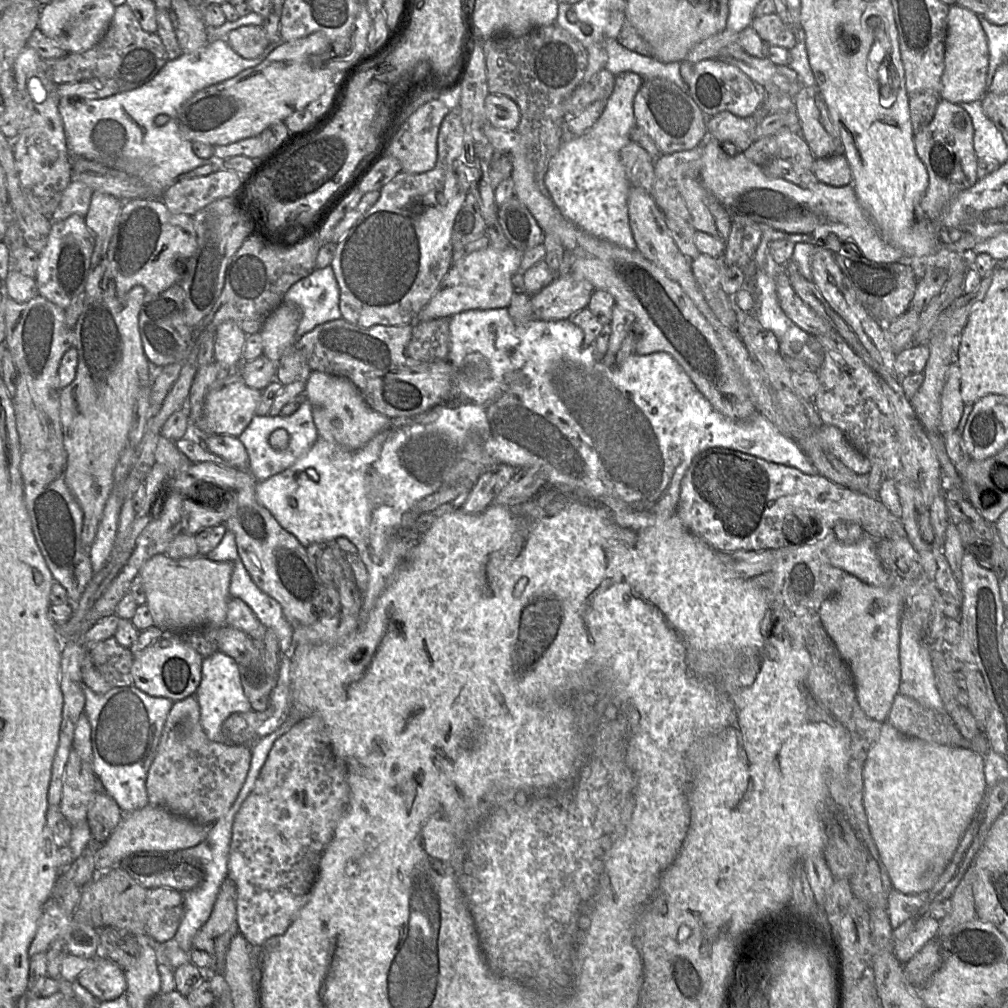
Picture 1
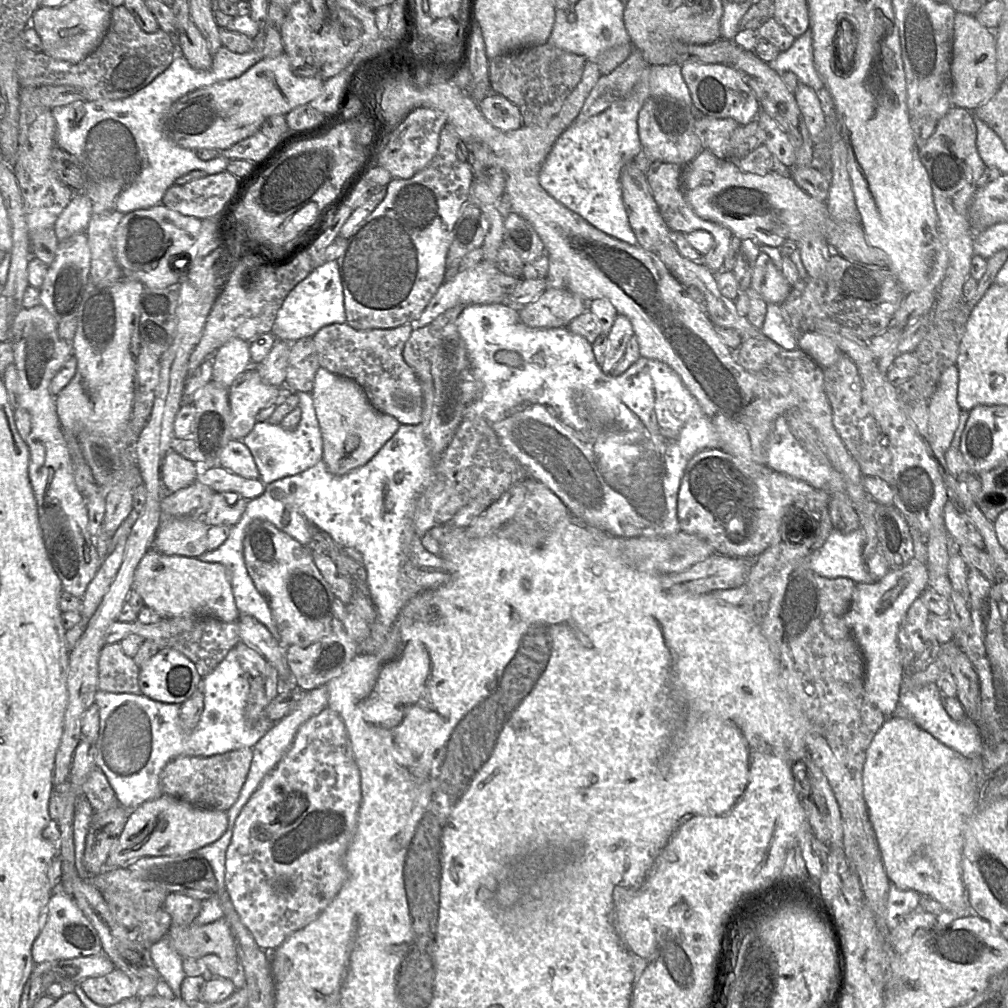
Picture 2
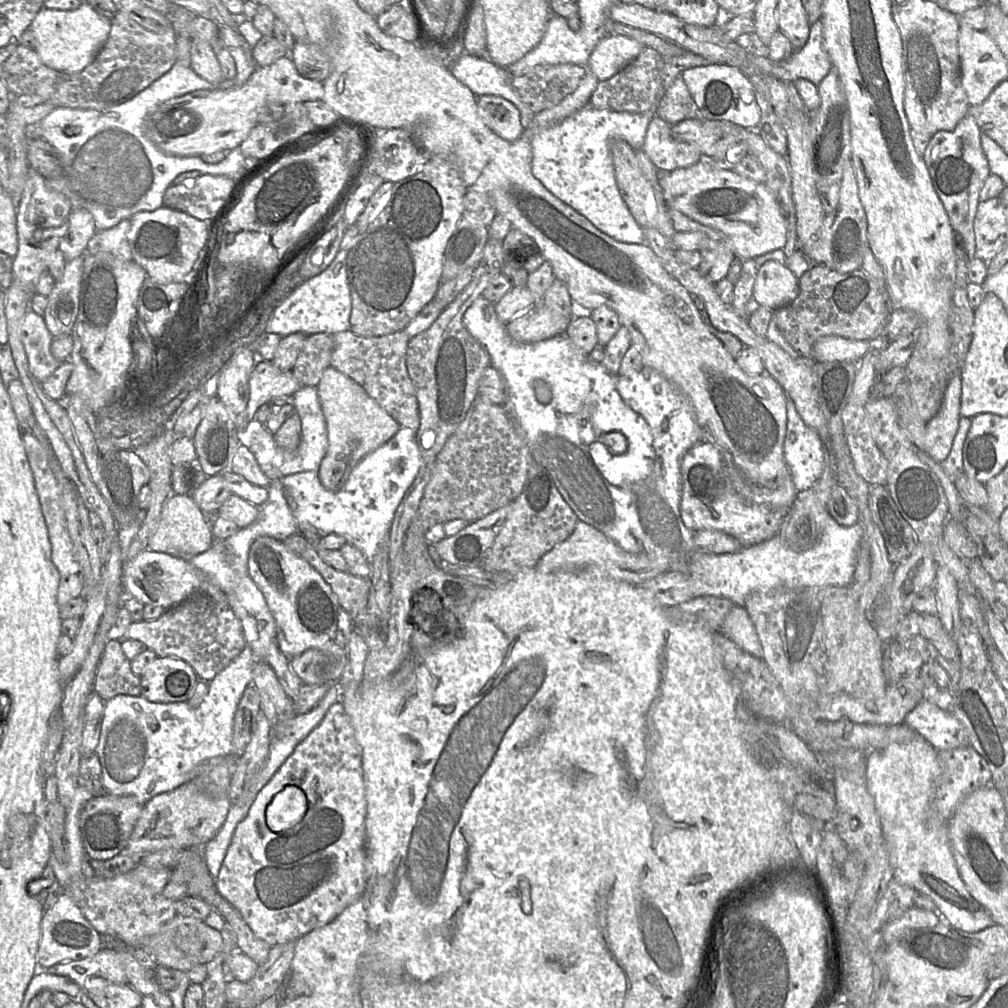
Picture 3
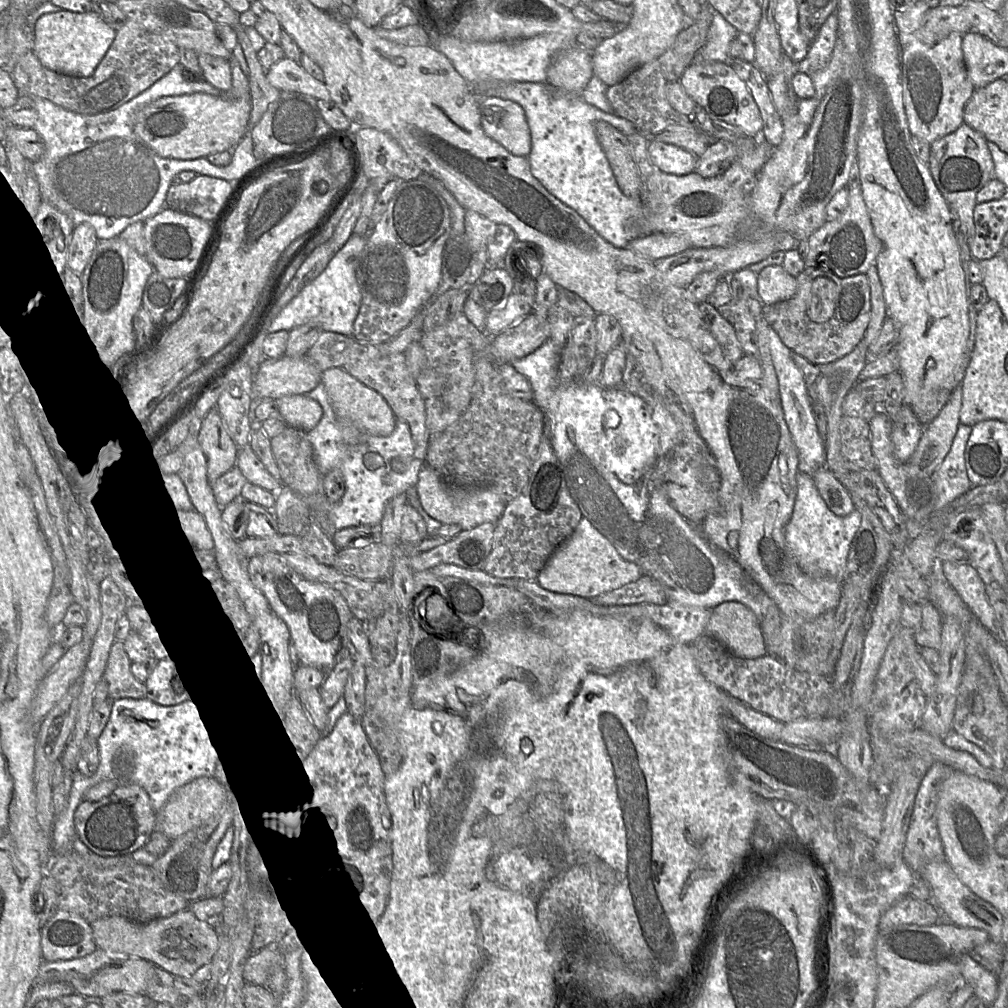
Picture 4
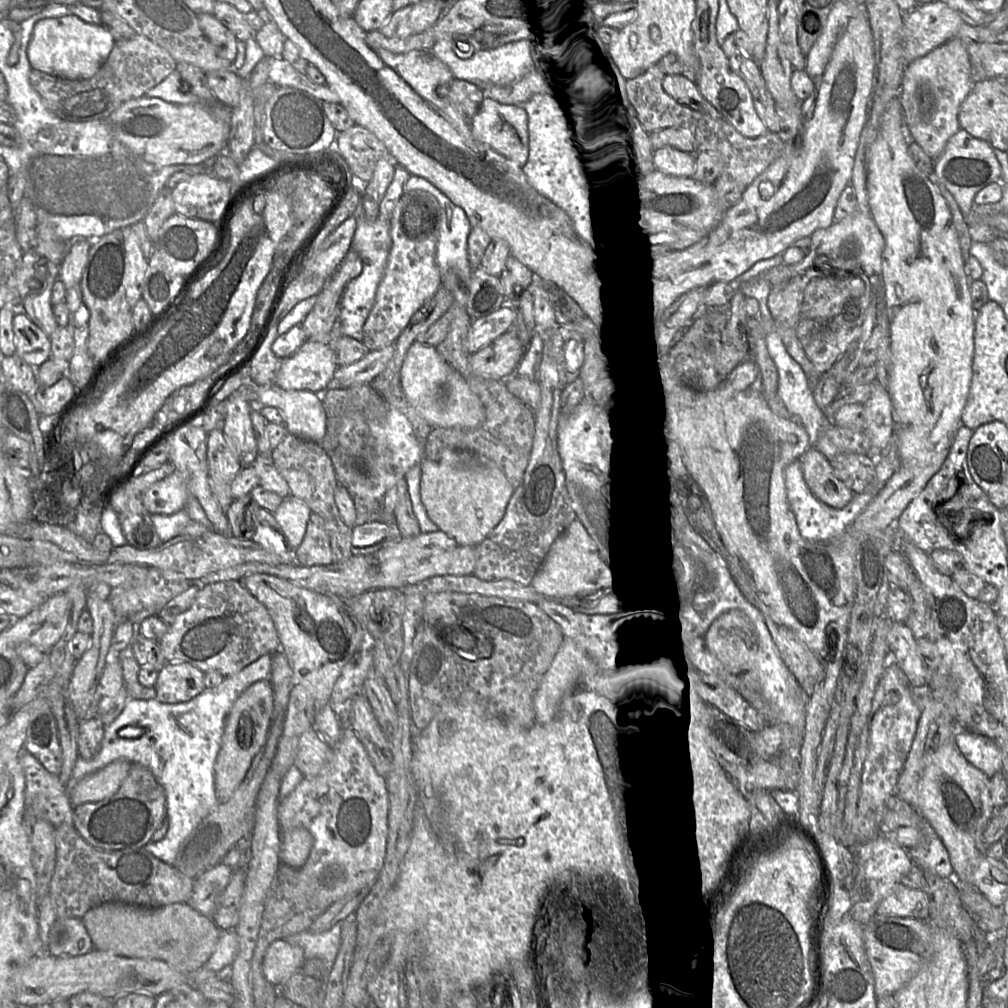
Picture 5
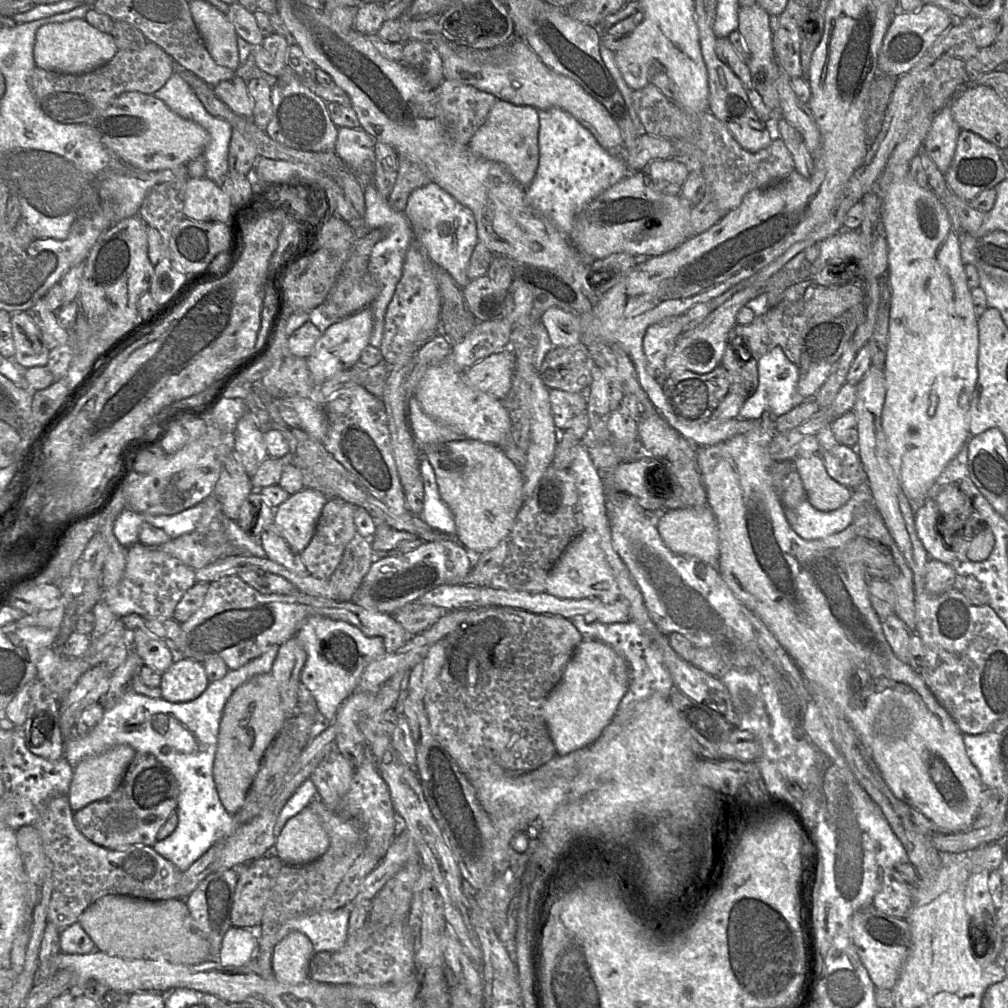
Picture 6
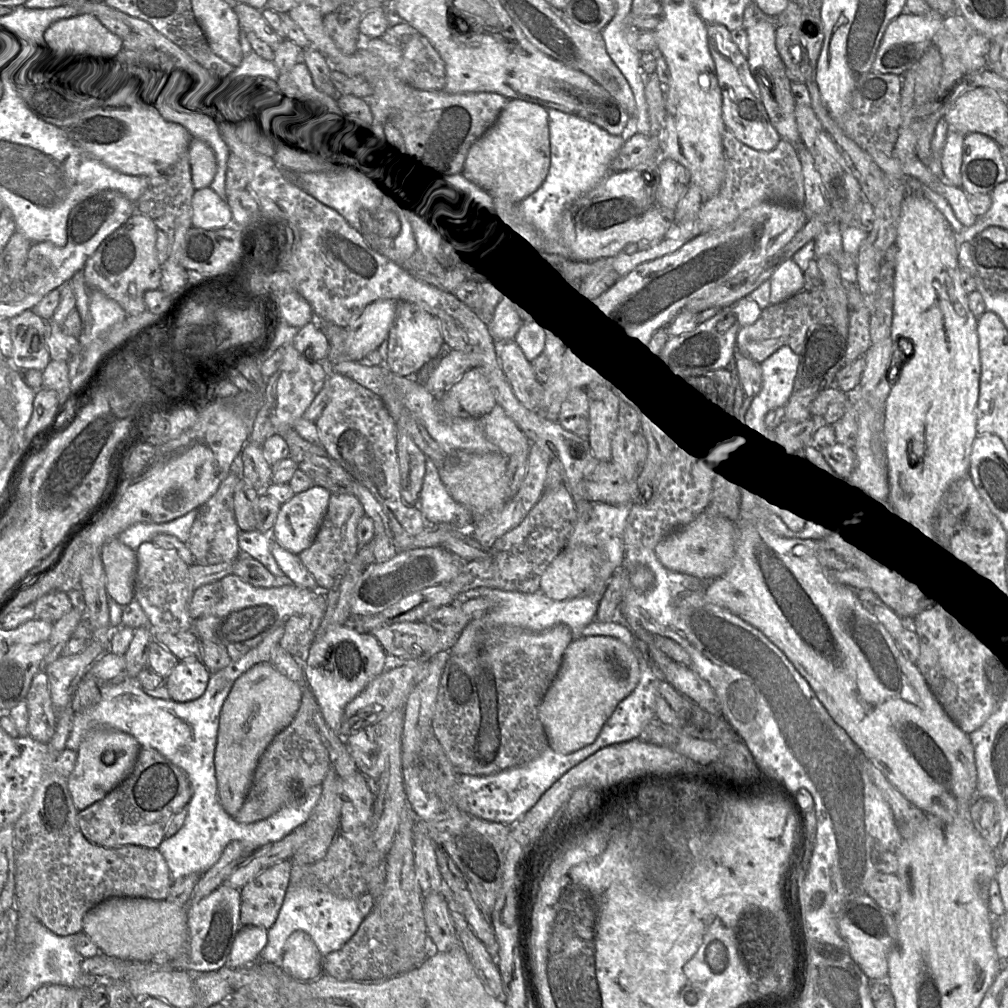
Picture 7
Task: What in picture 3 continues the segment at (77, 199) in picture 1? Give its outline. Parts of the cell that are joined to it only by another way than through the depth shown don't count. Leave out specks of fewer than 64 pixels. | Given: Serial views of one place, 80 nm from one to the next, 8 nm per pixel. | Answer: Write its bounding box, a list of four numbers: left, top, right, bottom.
[59,209,95,261]

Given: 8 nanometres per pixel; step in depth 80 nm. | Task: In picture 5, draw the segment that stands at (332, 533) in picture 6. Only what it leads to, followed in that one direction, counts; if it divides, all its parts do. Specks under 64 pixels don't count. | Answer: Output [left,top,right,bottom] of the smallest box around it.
[295,512,336,566]

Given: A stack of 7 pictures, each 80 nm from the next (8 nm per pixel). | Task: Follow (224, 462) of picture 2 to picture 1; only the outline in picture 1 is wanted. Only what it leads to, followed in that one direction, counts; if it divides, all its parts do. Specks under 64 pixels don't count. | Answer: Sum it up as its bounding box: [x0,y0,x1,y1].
[202,433,249,471]

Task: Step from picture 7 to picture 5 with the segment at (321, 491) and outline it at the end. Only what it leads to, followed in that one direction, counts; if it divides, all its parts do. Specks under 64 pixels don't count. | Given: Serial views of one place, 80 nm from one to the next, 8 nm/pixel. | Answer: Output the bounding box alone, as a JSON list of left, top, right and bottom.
[273,495,310,550]

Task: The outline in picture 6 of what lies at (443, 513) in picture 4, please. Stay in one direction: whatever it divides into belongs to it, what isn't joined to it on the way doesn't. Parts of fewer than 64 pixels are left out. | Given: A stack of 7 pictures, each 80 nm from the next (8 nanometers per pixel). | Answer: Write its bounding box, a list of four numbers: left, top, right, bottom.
[420,439,526,554]

